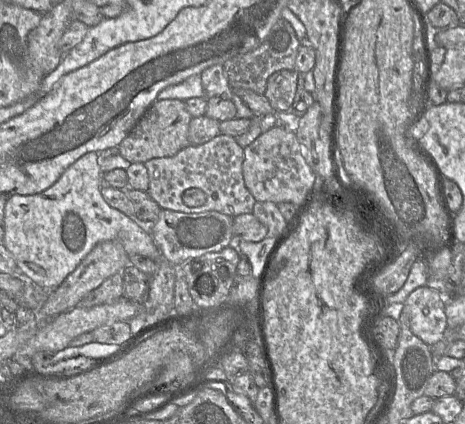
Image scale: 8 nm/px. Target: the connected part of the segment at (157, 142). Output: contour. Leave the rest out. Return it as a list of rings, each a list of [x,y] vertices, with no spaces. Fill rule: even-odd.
[[[156,100],[119,144],[119,154],[130,163],[145,163],[153,158],[174,156],[190,145],[188,129],[192,118],[182,100]]]

